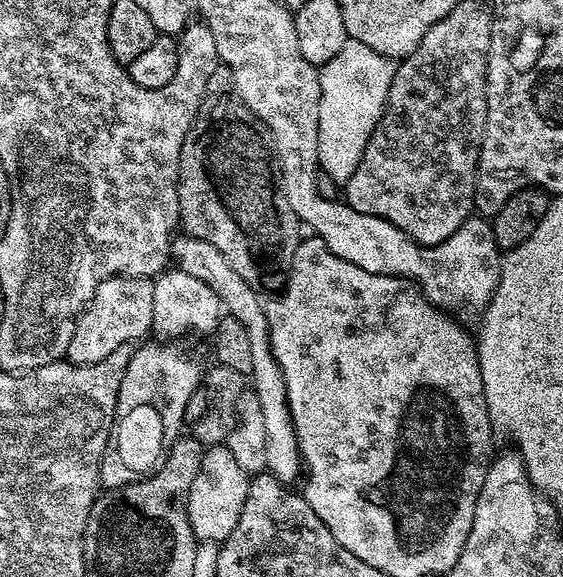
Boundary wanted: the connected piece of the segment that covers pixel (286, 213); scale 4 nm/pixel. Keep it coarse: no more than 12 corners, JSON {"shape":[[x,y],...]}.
{"shape":[[217,66],[183,141],[184,234],[285,290],[301,220]]}

